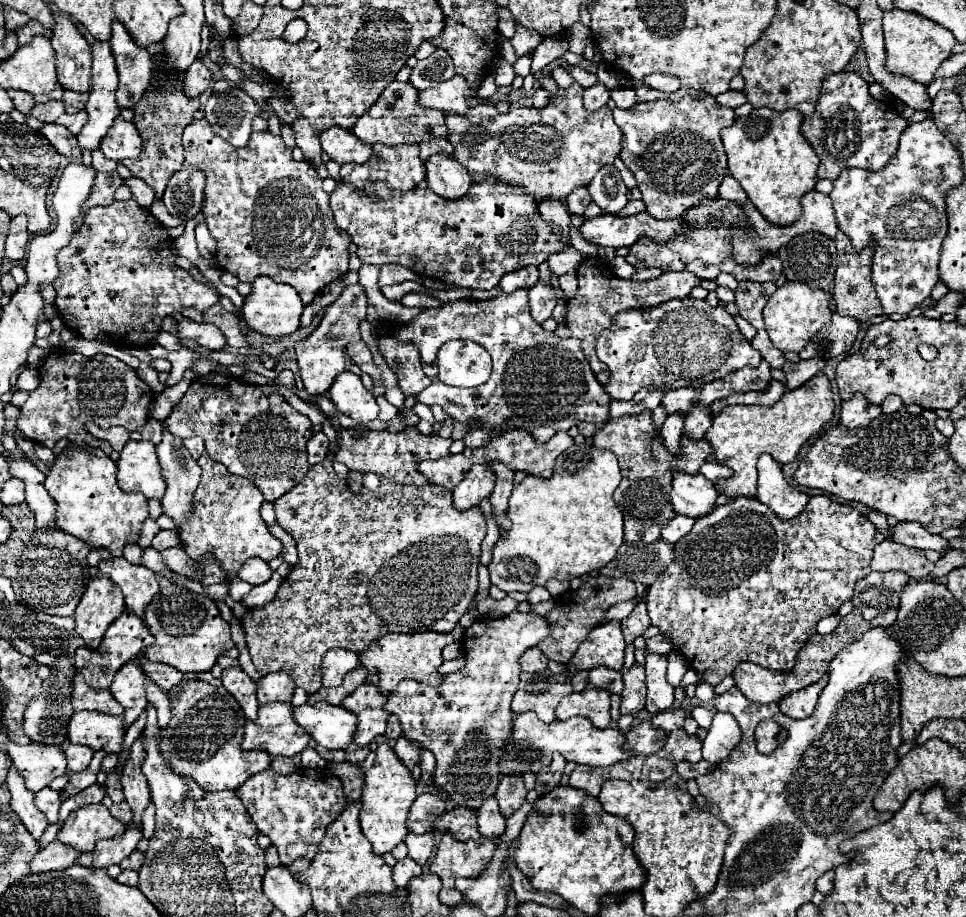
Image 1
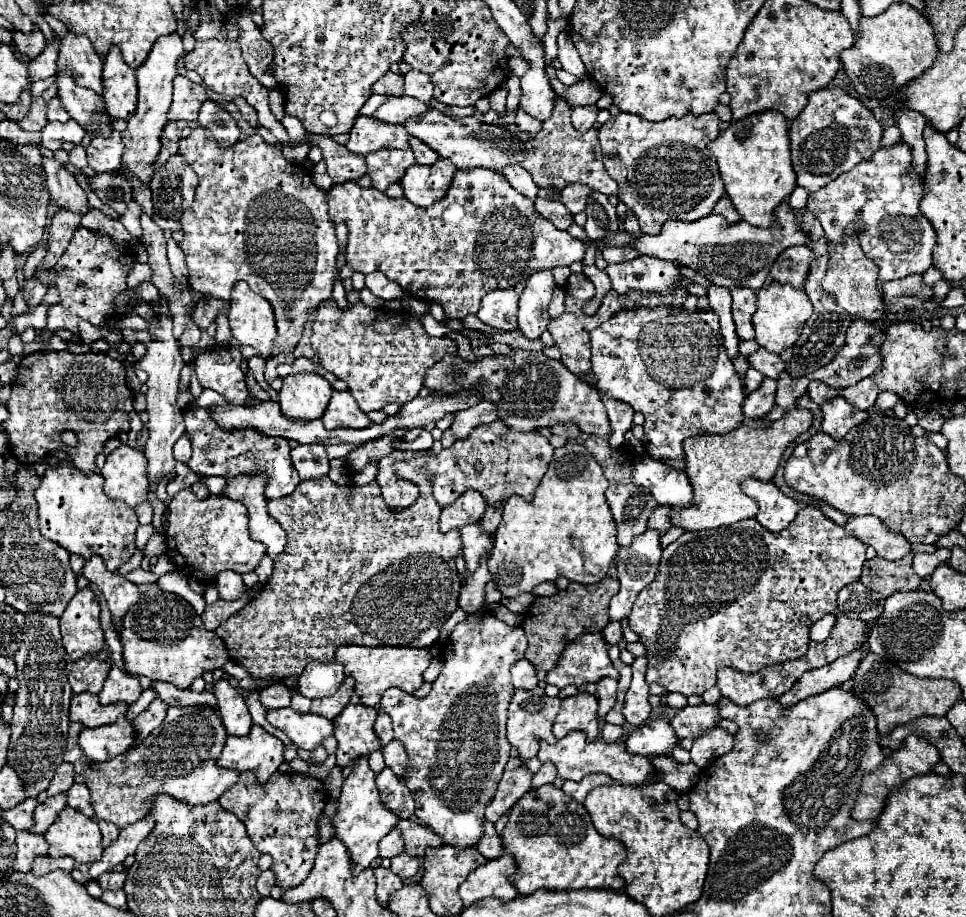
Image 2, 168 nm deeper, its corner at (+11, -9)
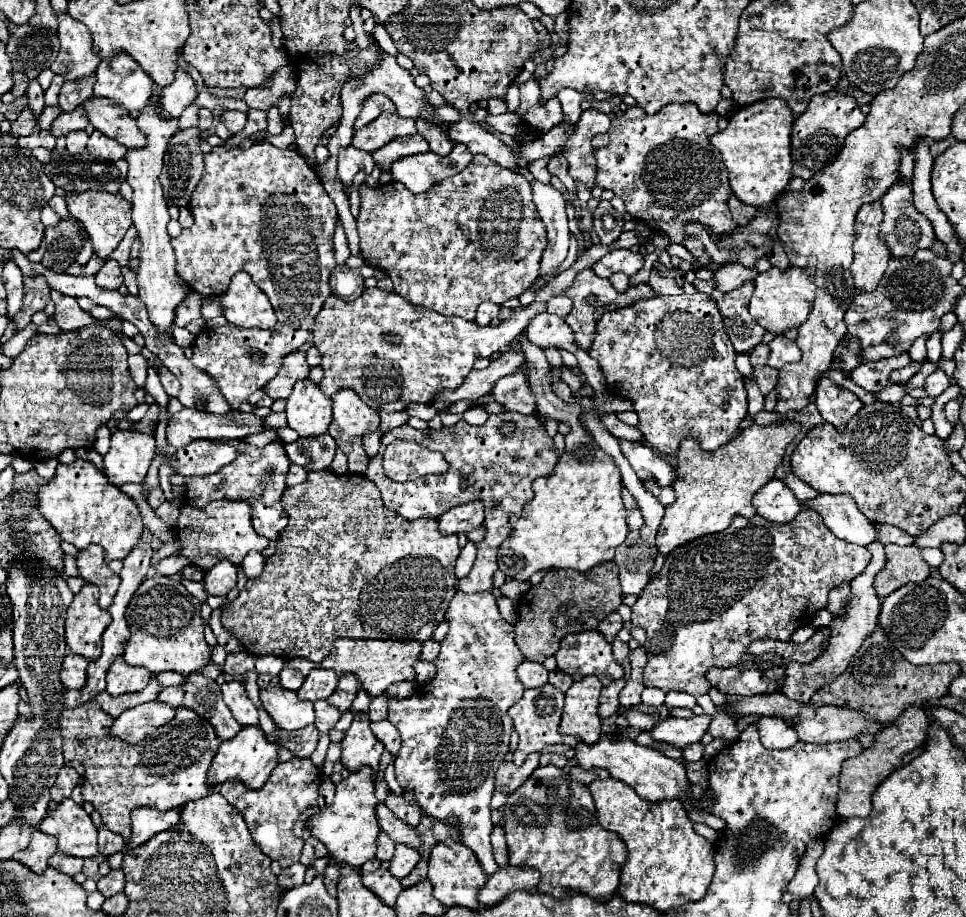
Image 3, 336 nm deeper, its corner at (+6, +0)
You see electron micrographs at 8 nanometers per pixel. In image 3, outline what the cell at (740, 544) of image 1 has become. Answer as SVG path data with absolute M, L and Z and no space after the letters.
M803 508L789 524L769 524L761 516L735 516L723 532L695 538L665 556L665 564L633 604L631 624L647 632L647 666L643 680L663 692L677 690L691 696L707 694L711 684L705 678L711 666L731 668L741 664L749 646L757 640L791 640L797 628L809 626L817 610L827 608L829 592L845 580L853 580L869 564L865 546L839 540L825 528L821 514Z

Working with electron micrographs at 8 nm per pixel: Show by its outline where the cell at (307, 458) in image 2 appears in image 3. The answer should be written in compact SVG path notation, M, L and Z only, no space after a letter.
M323 434L321 438L297 438L295 442L285 444L285 452L291 462L303 466L307 472L329 470L335 458L335 450L337 444L329 434Z

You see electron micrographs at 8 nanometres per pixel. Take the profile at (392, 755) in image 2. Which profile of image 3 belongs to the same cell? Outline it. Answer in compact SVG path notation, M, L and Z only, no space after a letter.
M381 720L381 722L371 722L371 728L373 728L373 734L385 744L385 748L397 756L399 754L399 748L401 748L401 736L397 732L397 728L389 722L389 720Z

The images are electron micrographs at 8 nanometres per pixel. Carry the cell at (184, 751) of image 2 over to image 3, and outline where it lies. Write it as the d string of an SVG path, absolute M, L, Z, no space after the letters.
M93 700L73 710L63 710L59 724L63 730L65 760L77 760L85 768L83 800L95 806L109 830L125 838L129 836L129 814L133 808L179 808L185 802L205 798L211 790L215 790L215 786L209 784L207 770L221 742L209 720L189 708L177 708L175 718L169 724L157 728L153 736L147 736L135 746L105 736L111 718L97 704L93 704Z

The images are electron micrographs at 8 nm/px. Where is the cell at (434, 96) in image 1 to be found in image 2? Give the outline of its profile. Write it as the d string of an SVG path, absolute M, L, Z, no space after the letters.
M392 97L388 101L384 101L374 113L372 117L384 123L404 123L408 117L416 117L422 115L428 109L428 105L416 101L414 97Z

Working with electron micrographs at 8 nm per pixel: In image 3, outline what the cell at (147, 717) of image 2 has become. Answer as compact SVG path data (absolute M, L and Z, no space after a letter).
M177 686L177 688L163 688L163 690L157 694L157 702L169 704L171 708L179 708L179 706L183 704L181 686Z

